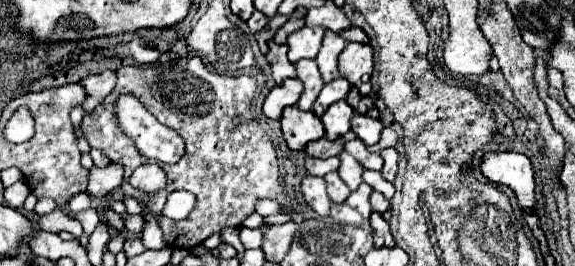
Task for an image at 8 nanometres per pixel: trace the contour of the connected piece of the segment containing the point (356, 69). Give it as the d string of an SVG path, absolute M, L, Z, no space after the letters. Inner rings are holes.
M348 43L338 57L340 75L346 77L362 95L370 93L372 77L372 47L362 43Z

